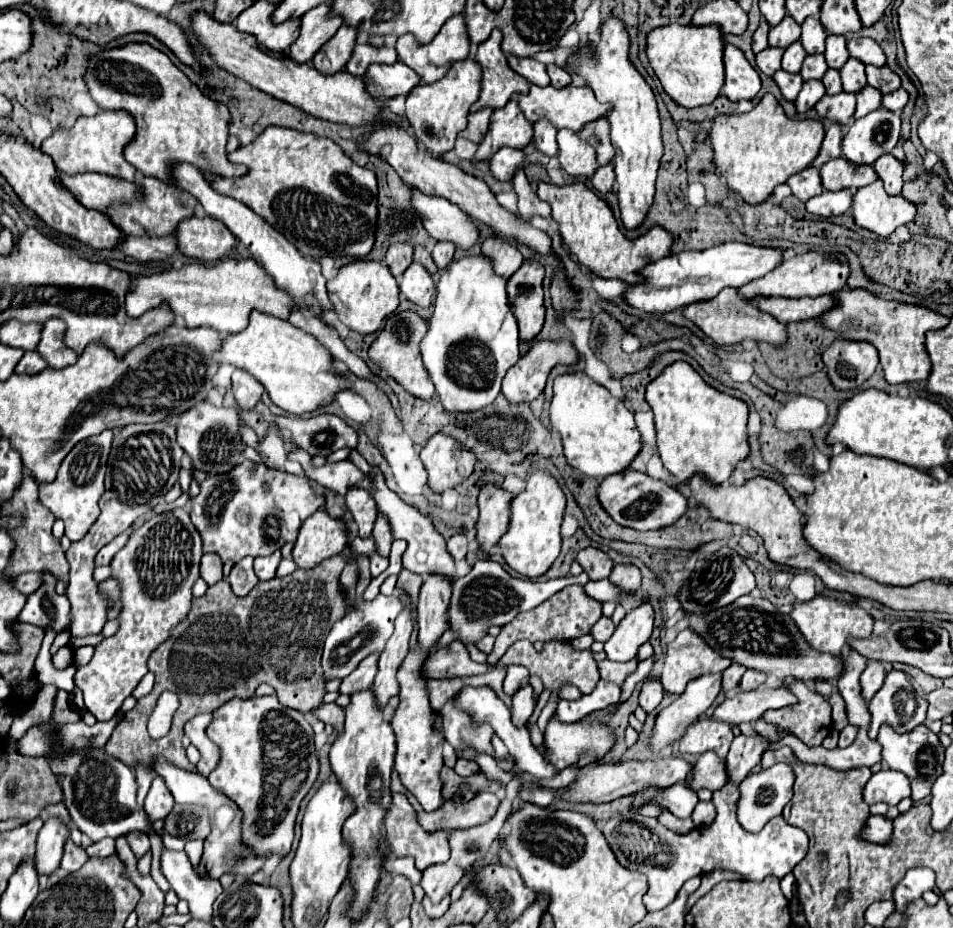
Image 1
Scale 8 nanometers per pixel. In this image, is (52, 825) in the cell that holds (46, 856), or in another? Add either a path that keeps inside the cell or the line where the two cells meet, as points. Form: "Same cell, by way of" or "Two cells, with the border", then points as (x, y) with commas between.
Same cell, by way of (49, 841)

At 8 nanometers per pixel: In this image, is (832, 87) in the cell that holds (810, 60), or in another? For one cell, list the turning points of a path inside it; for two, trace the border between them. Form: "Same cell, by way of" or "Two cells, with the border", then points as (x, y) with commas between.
Two cells, with the border (821, 80), (823, 78), (823, 75), (825, 74), (825, 71), (828, 68)

